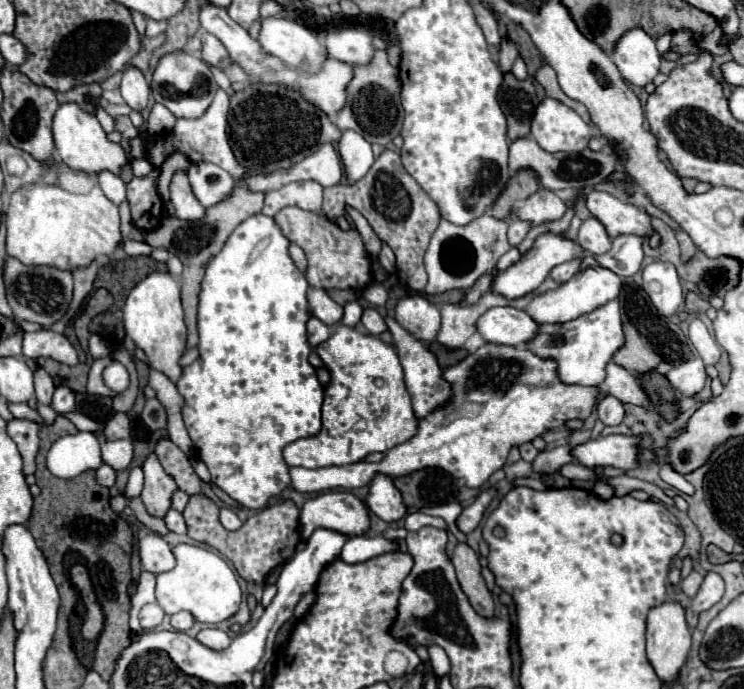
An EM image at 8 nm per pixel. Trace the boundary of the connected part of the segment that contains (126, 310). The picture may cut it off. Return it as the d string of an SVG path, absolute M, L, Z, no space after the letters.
M151 272L127 296L123 306L123 324L127 336L147 354L151 366L163 372L171 382L181 376L179 358L185 352L185 322L179 300L179 282L169 272Z

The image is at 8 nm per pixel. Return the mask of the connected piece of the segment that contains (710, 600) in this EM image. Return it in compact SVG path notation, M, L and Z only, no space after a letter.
M707 572L697 596L687 606L687 624L695 628L699 614L715 606L721 598L723 598L723 578L715 572Z

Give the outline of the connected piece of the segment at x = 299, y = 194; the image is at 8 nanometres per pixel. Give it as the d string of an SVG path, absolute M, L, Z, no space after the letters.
M307 180L307 182L293 182L279 190L265 194L263 214L275 216L281 208L297 206L315 214L321 214L321 202L323 202L323 186Z

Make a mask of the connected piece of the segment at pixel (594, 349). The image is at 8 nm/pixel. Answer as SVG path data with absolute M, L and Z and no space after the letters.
M611 300L605 306L579 316L577 320L565 324L545 324L539 326L535 338L527 344L539 358L553 358L557 362L557 376L565 384L579 386L601 386L605 380L605 366L613 354L623 346L625 336L621 328L619 302Z

